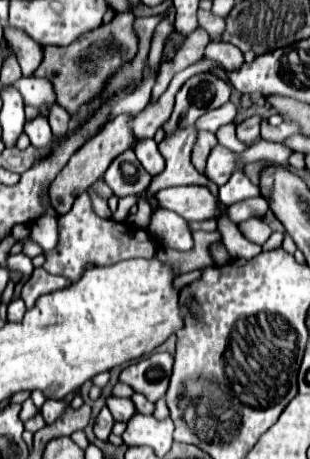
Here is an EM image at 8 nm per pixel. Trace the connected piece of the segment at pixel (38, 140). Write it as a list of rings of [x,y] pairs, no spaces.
[[[36,117],[34,121],[26,123],[26,131],[24,131],[32,145],[38,147],[38,149],[44,149],[44,147],[50,147],[52,141],[54,141],[54,135],[50,131],[50,125],[48,125],[48,119],[42,119],[42,117]]]

